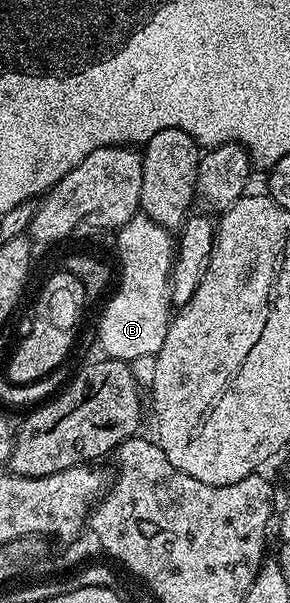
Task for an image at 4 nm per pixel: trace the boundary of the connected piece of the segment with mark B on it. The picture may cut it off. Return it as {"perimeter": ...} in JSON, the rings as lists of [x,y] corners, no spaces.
{"perimeter":[[[138,213],[126,225],[119,228],[116,239],[116,251],[120,254],[120,271],[118,267],[118,283],[120,288],[111,292],[112,300],[104,307],[100,315],[100,347],[110,359],[131,361],[138,357],[156,355],[162,349],[162,341],[166,341],[168,324],[174,314],[172,306],[172,265],[174,262],[174,239],[169,228],[158,225],[150,216]]]}

